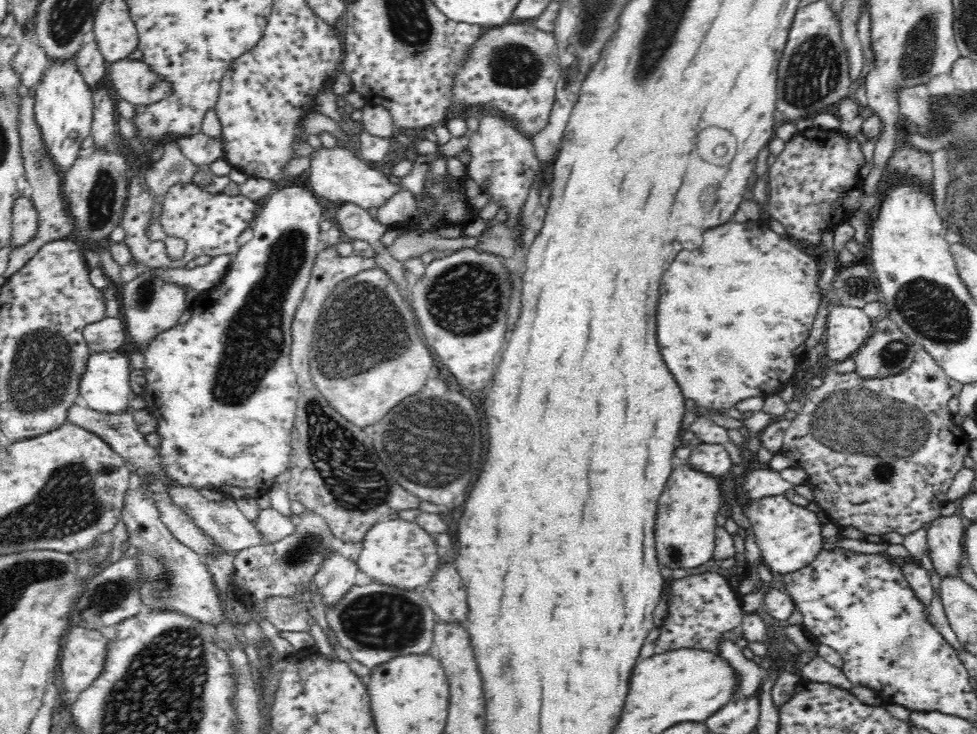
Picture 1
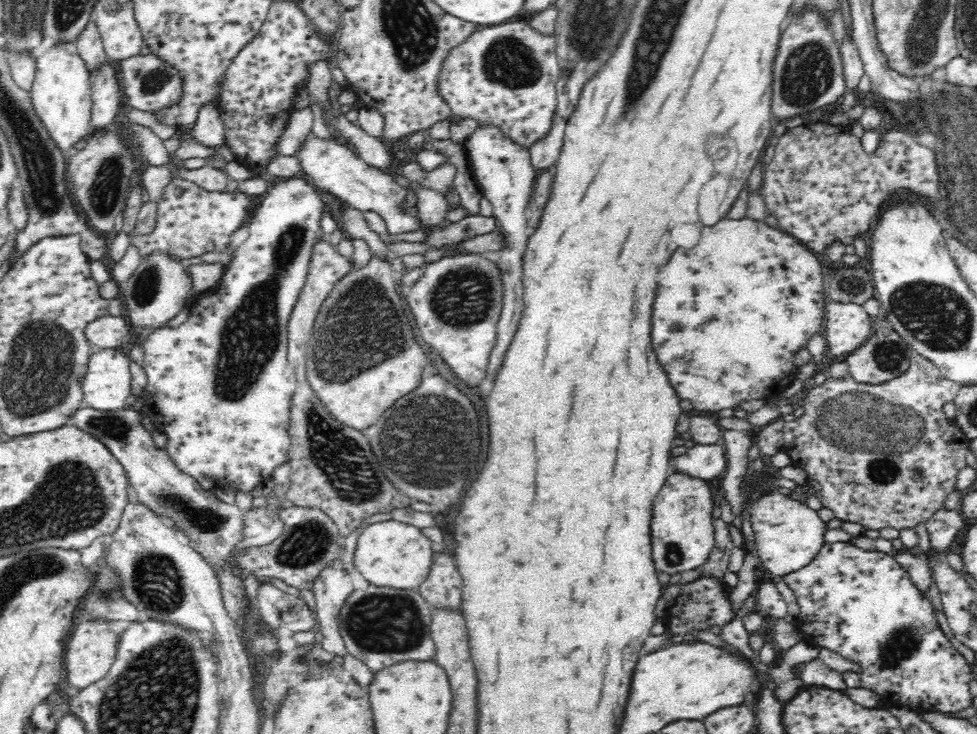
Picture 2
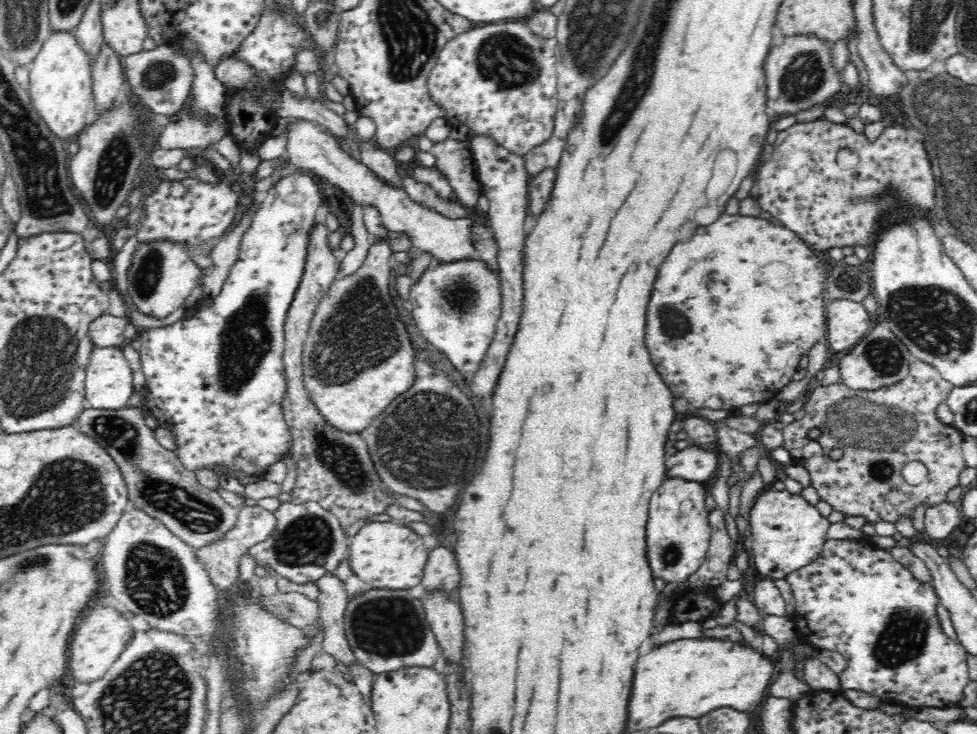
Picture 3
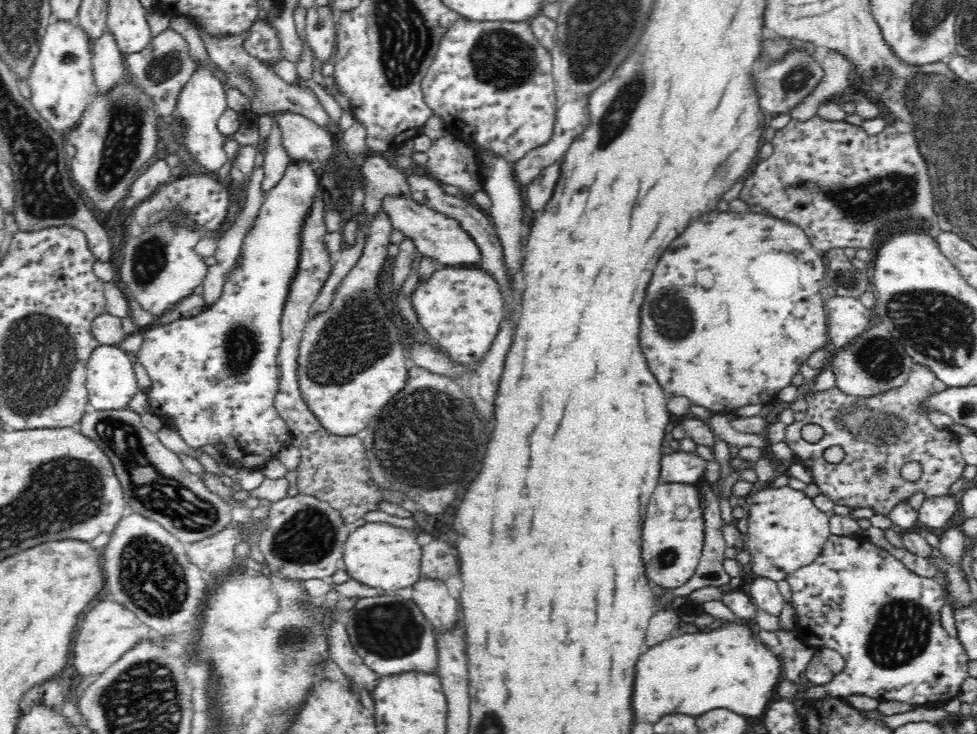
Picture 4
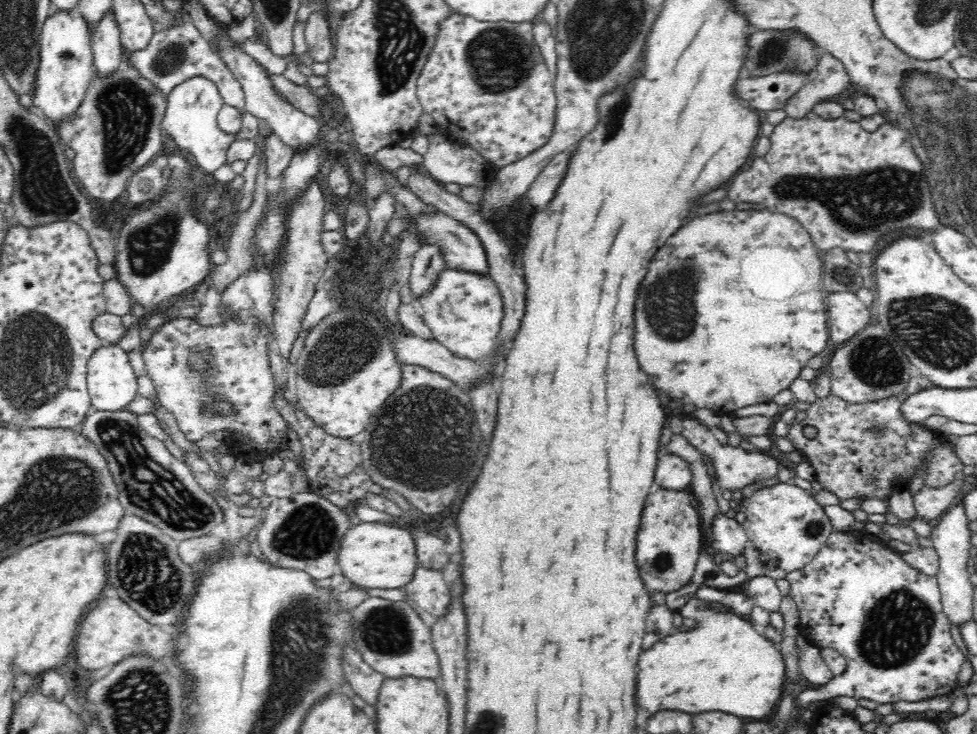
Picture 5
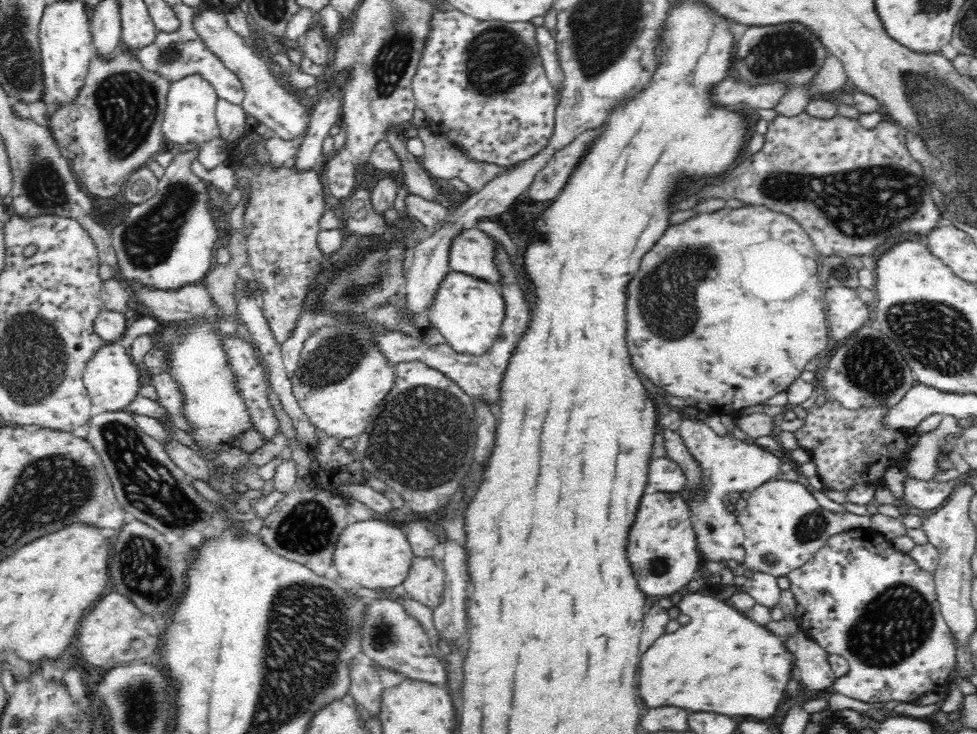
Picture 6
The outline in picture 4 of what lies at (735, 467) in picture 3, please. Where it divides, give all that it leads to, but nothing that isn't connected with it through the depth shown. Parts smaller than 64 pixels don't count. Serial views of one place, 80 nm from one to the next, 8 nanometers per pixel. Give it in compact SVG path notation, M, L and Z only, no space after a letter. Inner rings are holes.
M713 413L708 418L703 418L703 421L713 430L717 438L728 442L730 446L757 446L758 448L767 447L770 443L764 434L746 434L738 432L724 417L719 413Z

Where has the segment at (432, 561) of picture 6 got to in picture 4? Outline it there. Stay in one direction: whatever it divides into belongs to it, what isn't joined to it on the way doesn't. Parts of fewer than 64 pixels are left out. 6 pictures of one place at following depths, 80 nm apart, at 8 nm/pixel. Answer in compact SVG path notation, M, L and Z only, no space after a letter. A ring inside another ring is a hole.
M420 575L412 584L412 600L423 612L435 631L450 628L460 619L458 602L450 595L442 578Z

